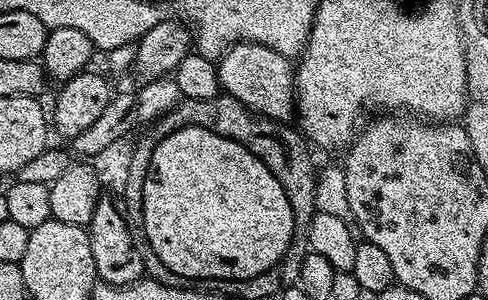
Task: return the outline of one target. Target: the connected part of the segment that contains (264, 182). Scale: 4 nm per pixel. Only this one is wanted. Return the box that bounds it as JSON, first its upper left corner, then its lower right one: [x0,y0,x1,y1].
[143,124,295,282]

